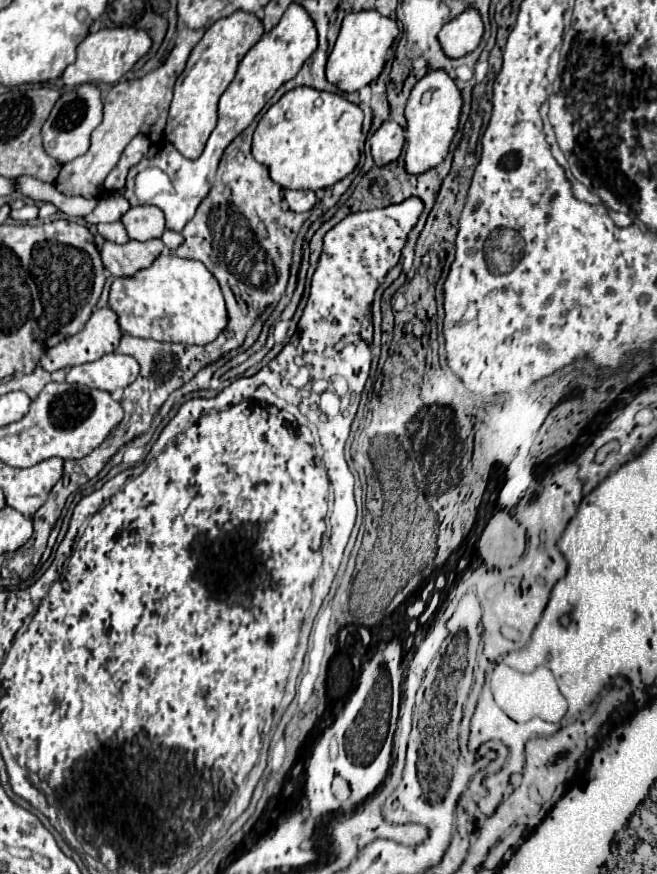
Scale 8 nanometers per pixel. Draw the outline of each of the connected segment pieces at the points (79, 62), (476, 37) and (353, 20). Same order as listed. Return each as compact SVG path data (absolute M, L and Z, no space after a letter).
M114 27L100 29L98 33L90 33L78 45L78 57L72 65L66 67L62 79L66 85L82 85L82 83L118 83L118 79L128 73L134 63L148 53L152 41L144 29L136 27Z
M470 9L452 19L450 23L446 23L440 29L438 41L444 55L448 55L450 59L460 59L478 47L482 33L484 25L480 13L476 9Z
M360 11L346 15L336 45L326 63L326 79L344 93L360 91L382 73L386 63L386 53L394 43L396 35L398 35L396 21L382 17L378 11Z

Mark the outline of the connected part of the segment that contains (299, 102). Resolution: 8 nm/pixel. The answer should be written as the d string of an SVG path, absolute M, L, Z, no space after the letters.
M296 87L282 95L260 119L254 131L252 155L282 189L326 189L358 165L362 119L362 109L338 93Z

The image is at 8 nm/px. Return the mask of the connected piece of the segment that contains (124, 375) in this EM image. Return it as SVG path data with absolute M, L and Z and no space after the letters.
M108 353L100 359L84 365L76 365L68 371L66 383L80 383L92 389L102 389L112 393L118 387L128 387L132 381L136 381L140 373L140 365L130 355L120 353Z

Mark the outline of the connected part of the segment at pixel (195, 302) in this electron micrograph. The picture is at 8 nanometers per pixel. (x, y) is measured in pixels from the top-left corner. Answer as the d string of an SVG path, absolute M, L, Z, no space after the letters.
M172 253L160 255L148 269L138 271L134 277L114 279L108 303L118 313L118 323L124 333L164 343L208 345L228 323L224 297L212 273L204 263Z

